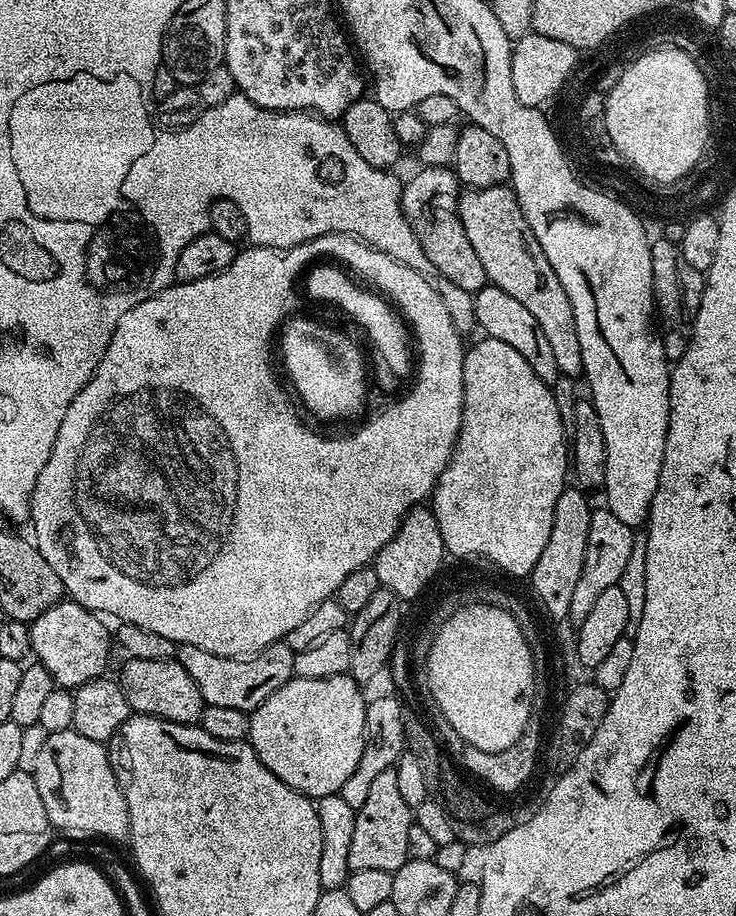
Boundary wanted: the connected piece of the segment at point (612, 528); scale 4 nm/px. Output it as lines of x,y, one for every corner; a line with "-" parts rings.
600,506
593,511
590,518
590,534
586,538
586,562
582,562
582,578
578,578
578,587
574,590
568,620
573,625
580,625
590,614
595,600
610,586
620,583
623,571
630,562
631,548
634,546
634,529
626,526
626,522
614,518
614,514
607,506

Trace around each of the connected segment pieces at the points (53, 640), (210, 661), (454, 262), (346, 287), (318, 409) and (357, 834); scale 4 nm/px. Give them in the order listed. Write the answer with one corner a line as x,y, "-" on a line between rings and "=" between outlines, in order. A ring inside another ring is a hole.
71,598
61,600
46,610
46,614
32,621
32,656
50,673
53,685
60,687
61,684
67,690
75,690
107,673
104,671
108,668
112,648
114,652
114,636
103,622
97,613
=
286,642
271,644
262,652
247,658
219,656
210,654
210,650
202,650
202,646
179,645
175,659
194,678
194,686
198,686
198,694
202,694
207,706
234,706
234,710
251,713
274,690
281,688
287,680
294,676
294,658
296,653
290,650
=
451,167
426,168
413,174
403,185
400,193
404,217
414,230
418,242
422,242
422,250
426,250
426,258
434,262
437,276
450,278
454,286
462,286
462,290
473,294
481,292
488,284
486,270
482,270
482,262
474,246
470,246
470,238
466,238
466,230
460,217
460,194
462,185
=
330,262
313,265
305,275
306,292
316,302
338,306
348,314
364,331
376,346
381,364
389,374
380,378
382,387
396,389
400,378
406,377
414,370
414,348
412,338
405,321
393,309
391,303
379,293
358,283
345,269
=
300,316
289,319
278,332
278,356
284,359
288,371
287,383
299,403
324,420
348,420
364,404
368,392
368,378
363,366
364,356
360,348
344,332
329,326
320,334
314,326
320,325
316,318
=
395,768
385,770
373,785
362,807
356,809
354,838
350,841
350,866
352,871
386,870
396,872
409,860
410,826
414,822
414,808
407,804
398,790

